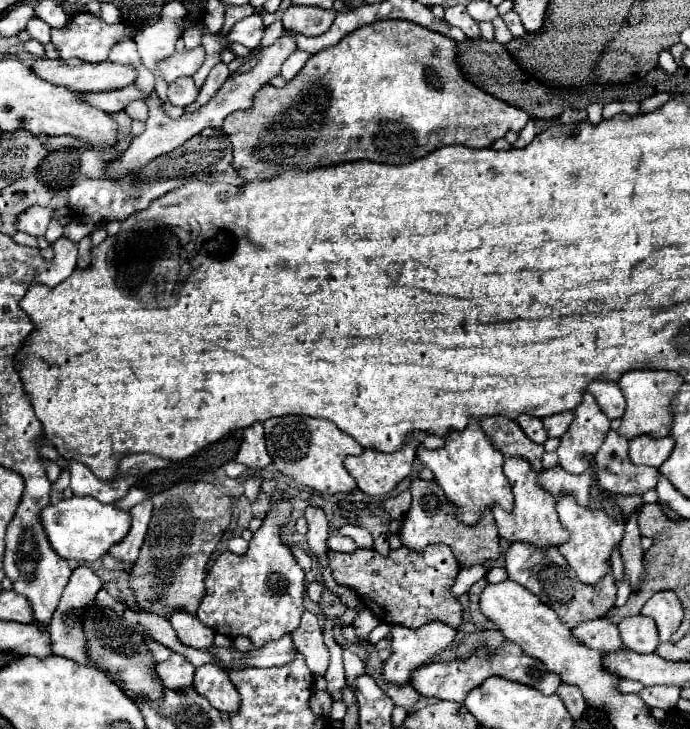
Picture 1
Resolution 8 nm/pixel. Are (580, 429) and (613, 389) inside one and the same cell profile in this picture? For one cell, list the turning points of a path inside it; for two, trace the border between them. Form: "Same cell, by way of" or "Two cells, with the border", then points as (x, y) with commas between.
Two cells, with the border (586, 391), (590, 392), (595, 397), (595, 400), (597, 401), (599, 408), (601, 408), (601, 410), (607, 415), (607, 418), (610, 418), (611, 420)

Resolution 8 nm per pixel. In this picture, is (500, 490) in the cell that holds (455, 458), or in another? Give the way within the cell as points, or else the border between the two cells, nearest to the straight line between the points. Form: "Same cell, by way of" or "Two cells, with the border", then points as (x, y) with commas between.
Same cell, by way of (464, 455), (477, 478)

